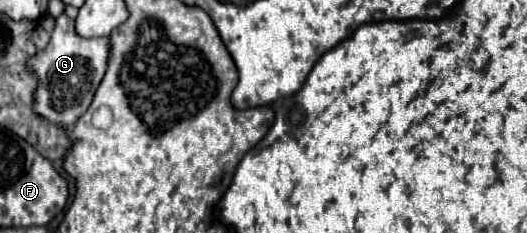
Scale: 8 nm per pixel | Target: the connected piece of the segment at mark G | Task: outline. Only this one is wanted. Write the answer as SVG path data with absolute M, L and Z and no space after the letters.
M58 16L50 44L28 60L28 70L36 74L38 86L34 92L32 110L62 130L68 130L90 106L94 92L104 76L108 62L108 38L82 38L74 32L74 20Z

